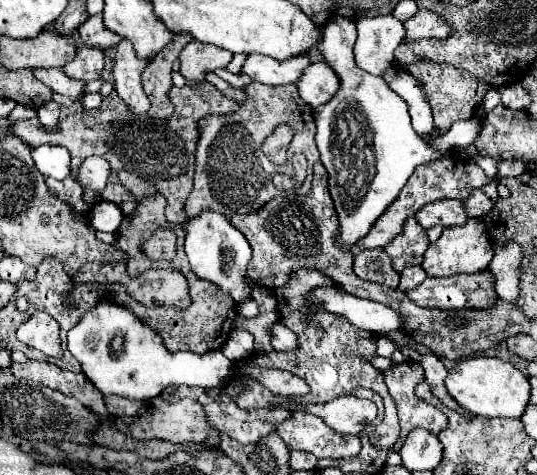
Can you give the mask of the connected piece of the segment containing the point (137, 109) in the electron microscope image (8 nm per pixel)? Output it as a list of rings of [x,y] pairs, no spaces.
[[[123,40],[115,52],[115,92],[127,104],[131,114],[145,114],[149,110],[149,100],[141,88],[141,72],[147,64],[137,60],[135,50],[129,40]]]

